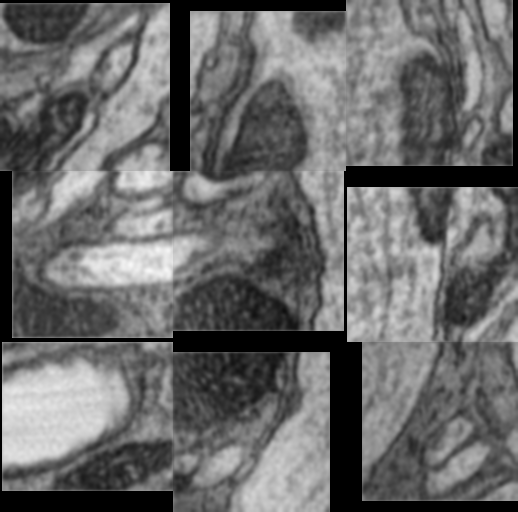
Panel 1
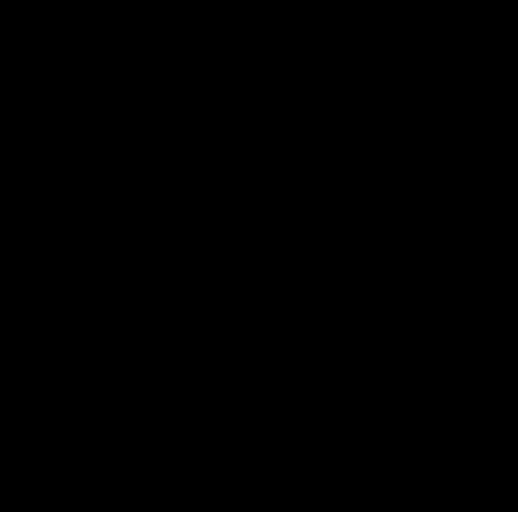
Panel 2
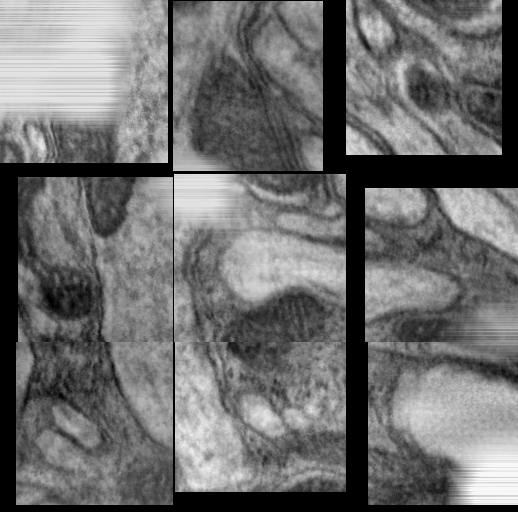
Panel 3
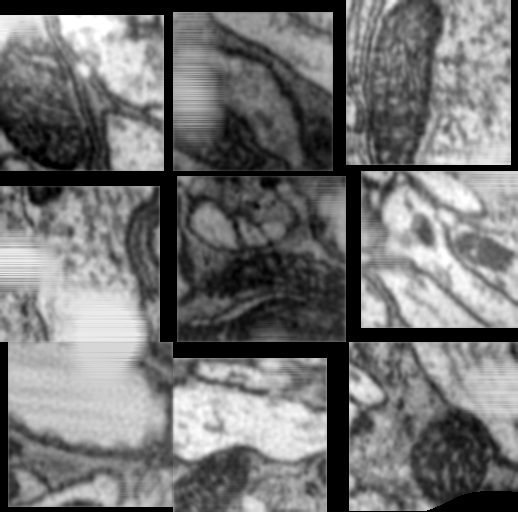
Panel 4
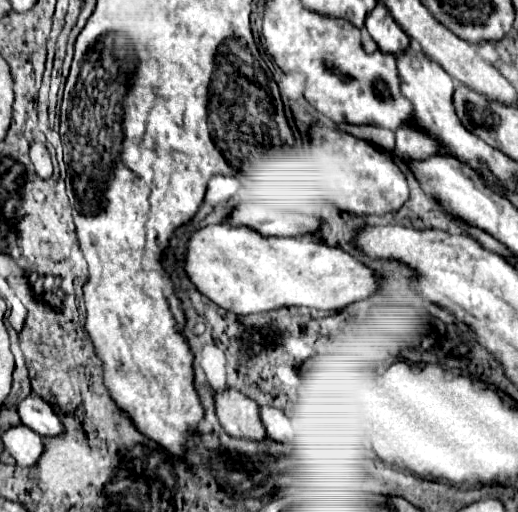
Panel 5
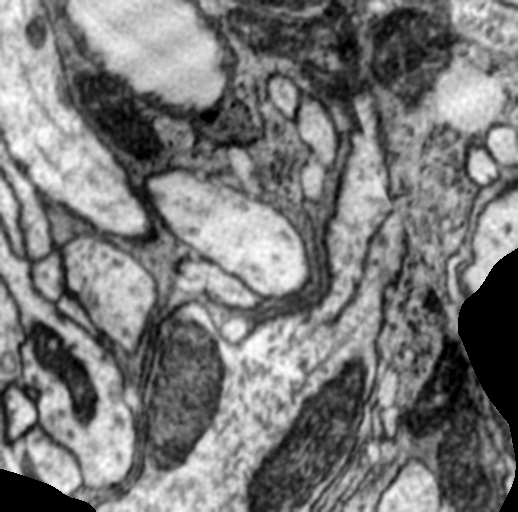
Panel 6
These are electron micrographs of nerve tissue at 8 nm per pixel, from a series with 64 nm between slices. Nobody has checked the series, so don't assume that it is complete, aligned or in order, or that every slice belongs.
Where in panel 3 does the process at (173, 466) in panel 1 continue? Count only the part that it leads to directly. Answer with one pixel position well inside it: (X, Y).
(295, 420)

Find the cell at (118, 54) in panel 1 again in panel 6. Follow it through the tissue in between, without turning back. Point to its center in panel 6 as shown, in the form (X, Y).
(21, 413)

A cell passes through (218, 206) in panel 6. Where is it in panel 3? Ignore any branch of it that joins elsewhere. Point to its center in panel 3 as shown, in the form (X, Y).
(257, 264)

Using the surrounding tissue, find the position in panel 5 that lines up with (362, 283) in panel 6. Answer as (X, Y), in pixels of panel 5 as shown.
(121, 280)

